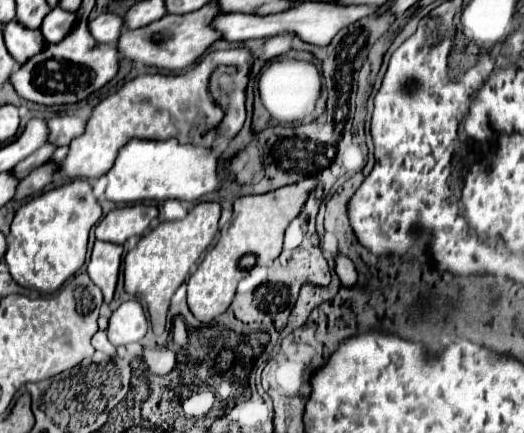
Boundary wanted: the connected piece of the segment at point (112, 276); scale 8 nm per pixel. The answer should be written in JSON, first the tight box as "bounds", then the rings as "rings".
{"bounds":[88,240,124,304],"rings":[[[98,240],[94,242],[94,250],[92,250],[92,256],[88,262],[88,276],[102,290],[106,304],[110,304],[116,284],[118,284],[122,252],[124,250],[120,244],[98,242]]]}

